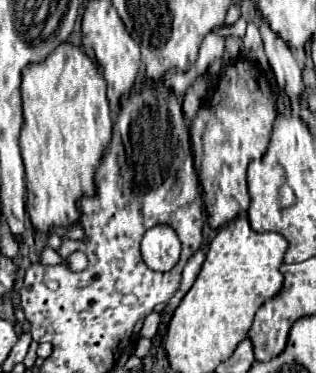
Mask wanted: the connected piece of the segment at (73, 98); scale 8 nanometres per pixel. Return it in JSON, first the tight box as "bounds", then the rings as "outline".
{"bounds":[20,41,112,231],"outline":[[[66,41],[64,45],[58,45],[44,61],[32,63],[32,65],[28,65],[22,71],[22,103],[24,103],[24,127],[22,127],[22,133],[20,133],[20,149],[22,149],[22,159],[24,159],[24,165],[26,165],[26,193],[28,193],[28,215],[30,215],[30,221],[36,227],[36,231],[50,231],[52,227],[72,225],[80,217],[80,213],[76,209],[78,197],[94,195],[94,171],[96,171],[96,167],[100,163],[100,157],[102,157],[102,153],[108,147],[112,137],[112,119],[110,109],[108,109],[108,99],[106,99],[104,77],[96,69],[94,61],[78,45],[72,45],[72,43]]]}

